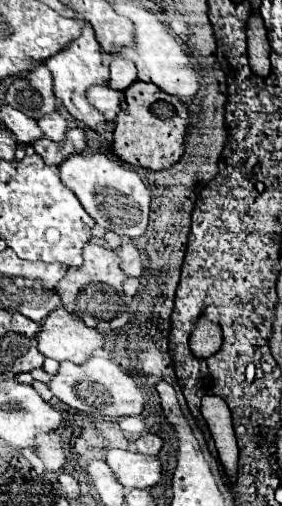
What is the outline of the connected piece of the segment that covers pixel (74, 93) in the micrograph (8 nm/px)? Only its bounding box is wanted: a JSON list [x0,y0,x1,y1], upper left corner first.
[45,25,109,135]

